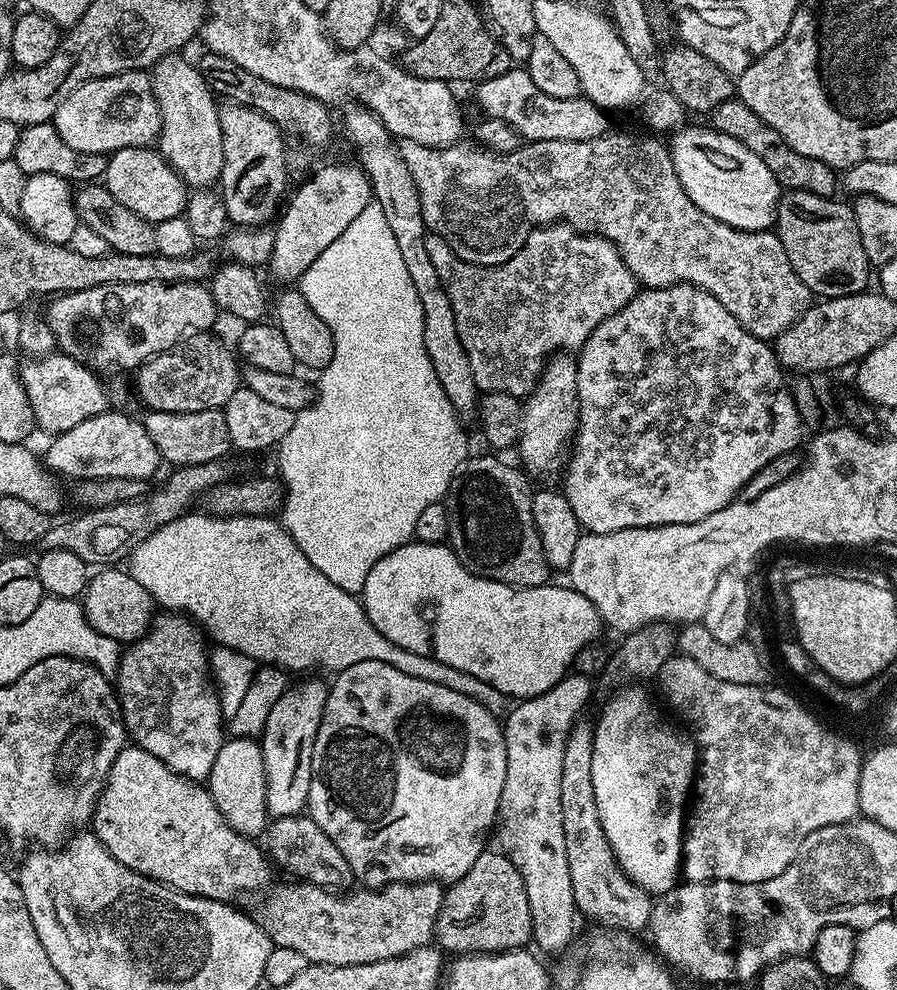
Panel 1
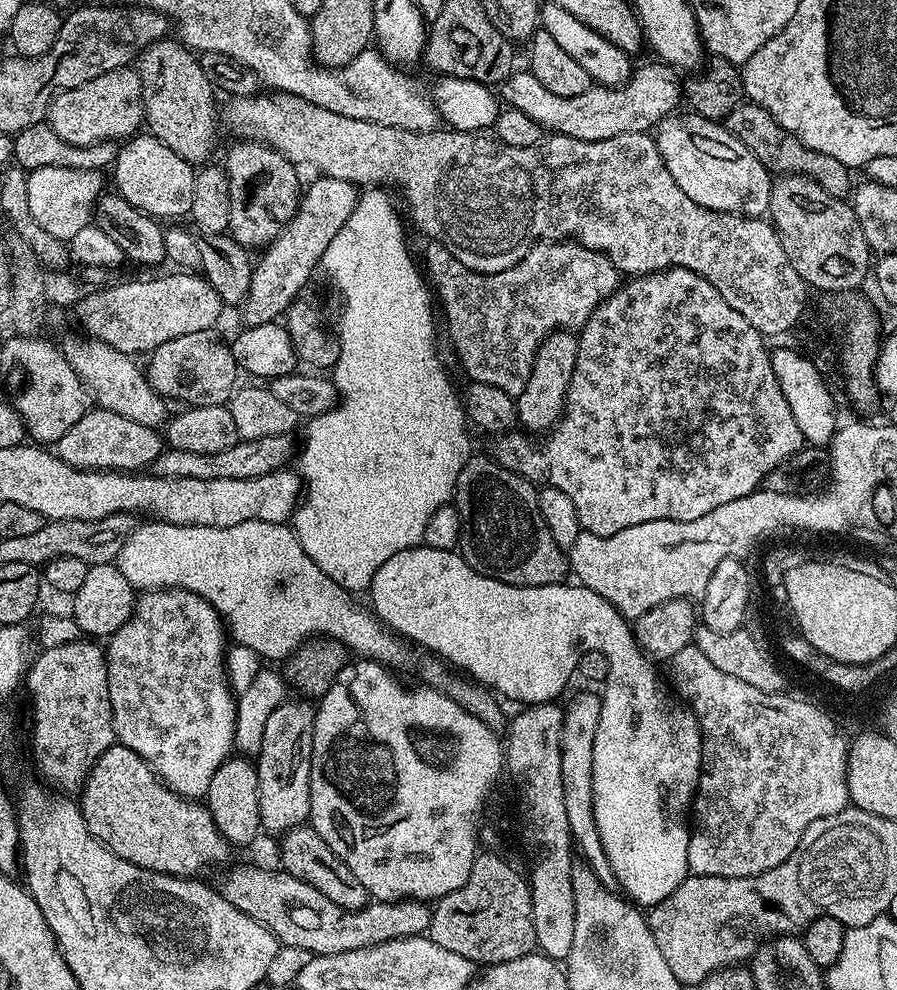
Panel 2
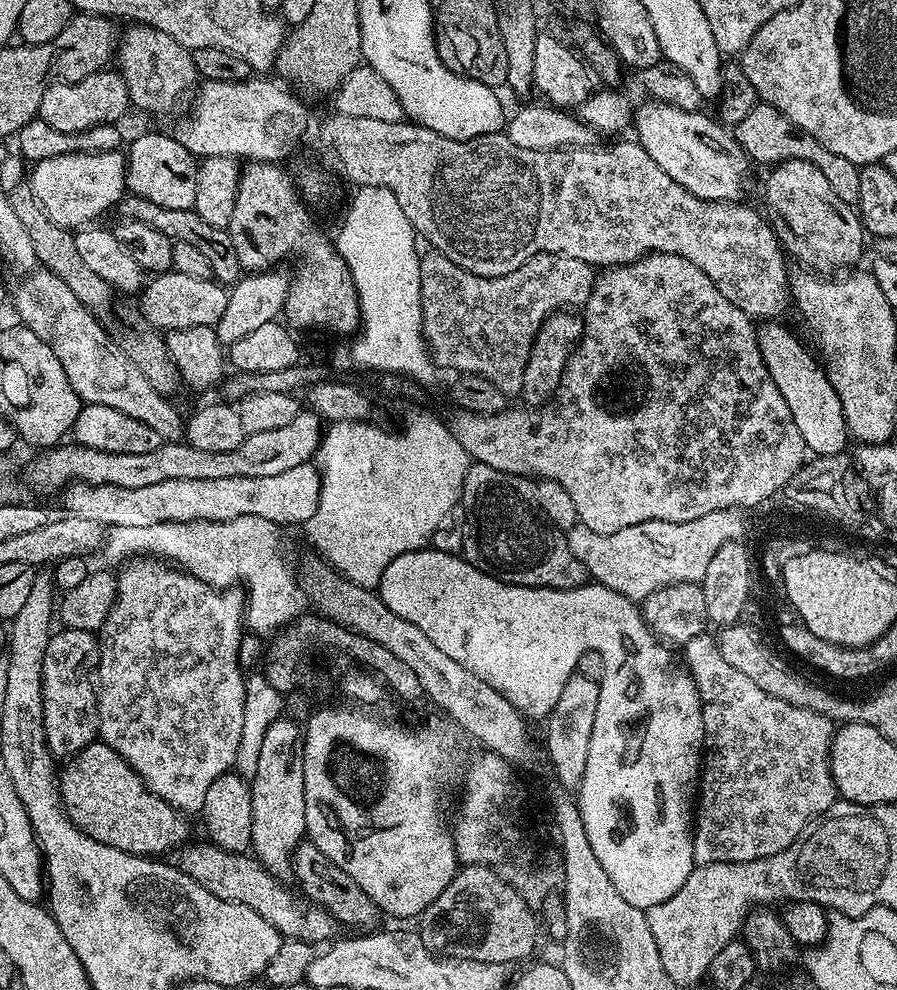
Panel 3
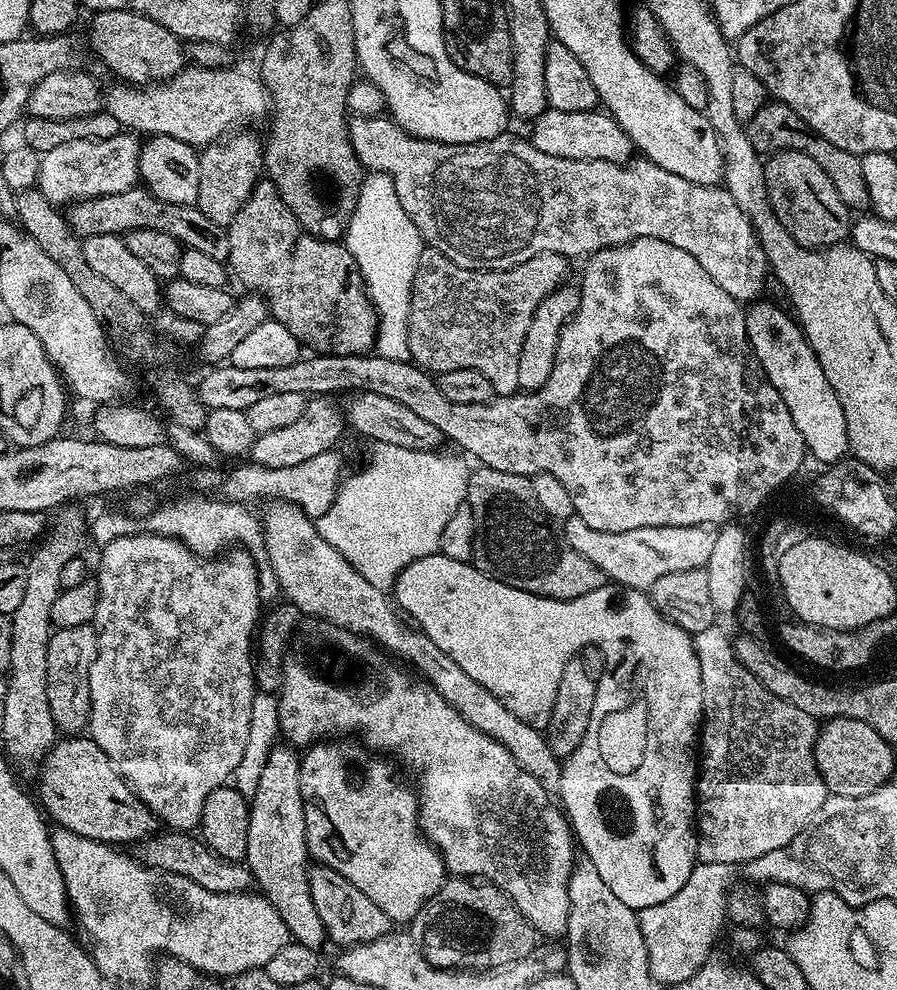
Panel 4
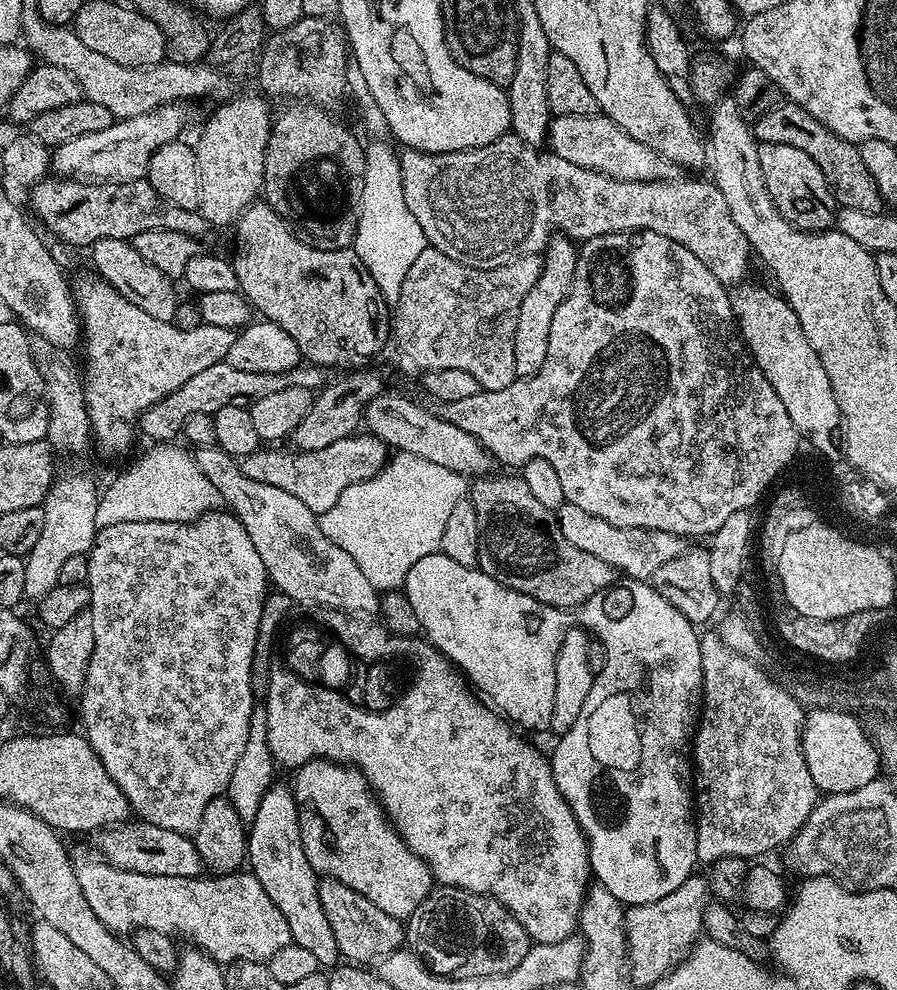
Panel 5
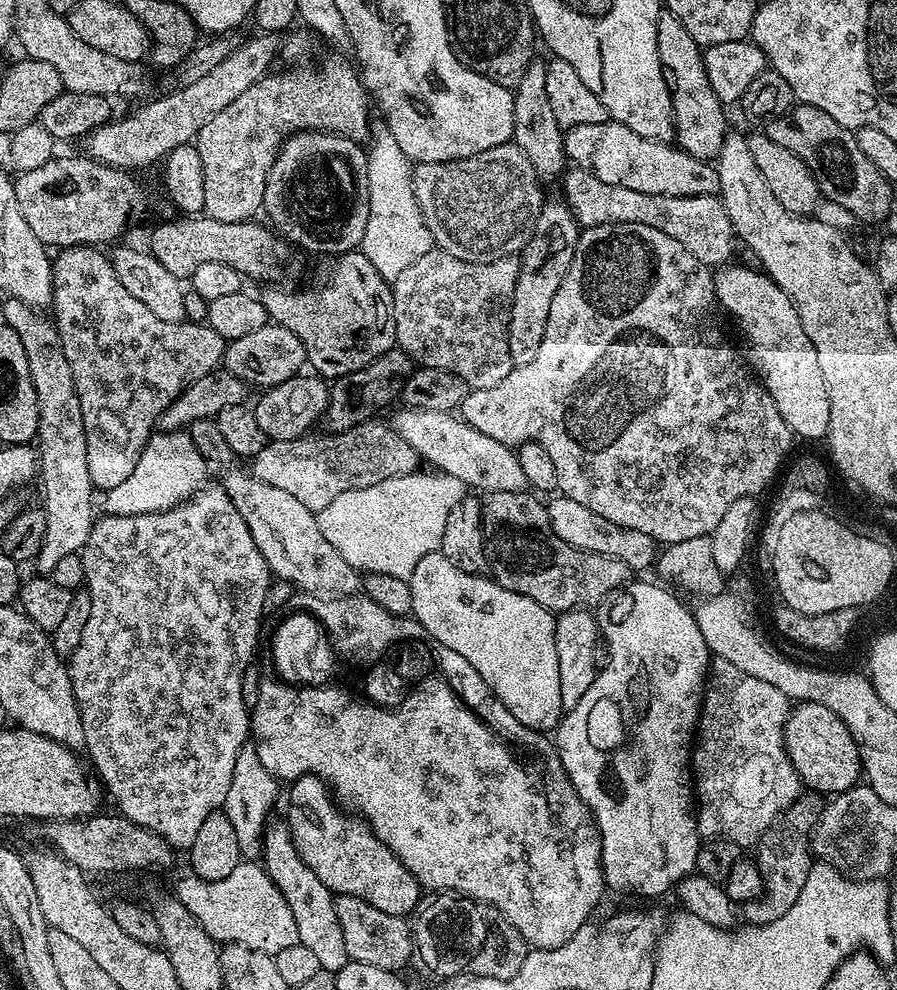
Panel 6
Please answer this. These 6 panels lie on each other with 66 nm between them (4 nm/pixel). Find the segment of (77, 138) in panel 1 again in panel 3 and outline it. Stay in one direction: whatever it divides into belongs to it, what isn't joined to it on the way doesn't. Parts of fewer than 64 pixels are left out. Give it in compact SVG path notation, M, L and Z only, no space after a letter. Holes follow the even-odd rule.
M116 70L95 72L78 82L53 82L42 94L39 119L46 121L54 130L85 132L99 124L116 124L130 109L128 87L124 77Z

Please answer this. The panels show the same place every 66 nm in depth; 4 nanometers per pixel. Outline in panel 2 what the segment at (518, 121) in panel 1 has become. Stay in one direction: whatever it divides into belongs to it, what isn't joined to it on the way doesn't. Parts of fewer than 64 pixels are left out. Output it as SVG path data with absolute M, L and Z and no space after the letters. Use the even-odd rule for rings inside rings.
M651 63L644 64L641 68L639 65L623 86L593 86L586 90L586 94L574 94L574 98L562 98L562 94L553 94L552 91L546 90L546 86L542 86L542 82L538 82L538 78L534 78L530 70L516 70L502 85L502 100L507 107L517 108L522 114L526 114L526 118L540 125L541 129L586 142L602 142L606 138L618 138L618 134L627 132L648 132L655 129L661 120L673 115L679 109L676 107L682 104L681 73L666 63Z

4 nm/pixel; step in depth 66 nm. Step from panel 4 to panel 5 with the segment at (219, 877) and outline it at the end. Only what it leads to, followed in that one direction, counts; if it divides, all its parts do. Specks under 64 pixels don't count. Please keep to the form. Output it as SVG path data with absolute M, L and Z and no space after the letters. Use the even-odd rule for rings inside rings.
M129 818L122 824L103 829L95 840L95 855L118 870L130 870L134 874L158 874L162 878L203 877L206 872L192 836L178 834L178 830L165 830L139 818Z

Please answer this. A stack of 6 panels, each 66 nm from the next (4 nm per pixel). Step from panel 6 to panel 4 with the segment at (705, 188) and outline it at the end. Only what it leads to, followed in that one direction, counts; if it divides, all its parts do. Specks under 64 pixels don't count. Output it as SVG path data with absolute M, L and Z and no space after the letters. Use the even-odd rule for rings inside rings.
M548 108L536 120L531 121L530 139L542 154L554 154L558 158L575 160L601 160L615 164L627 164L633 159L632 140L618 126L614 117L604 110L590 112L567 112Z

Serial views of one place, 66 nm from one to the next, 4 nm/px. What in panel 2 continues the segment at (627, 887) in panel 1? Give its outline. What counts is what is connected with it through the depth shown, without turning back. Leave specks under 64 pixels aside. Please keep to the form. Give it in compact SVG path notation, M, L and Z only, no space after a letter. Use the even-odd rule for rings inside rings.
M580 692L564 708L562 718L562 738L560 750L562 758L562 794L566 798L566 822L570 822L570 834L579 859L592 869L592 873L605 886L613 883L612 867L606 858L606 850L602 850L602 840L598 834L598 826L594 822L594 734L598 734L598 718L602 718L602 702L597 693Z

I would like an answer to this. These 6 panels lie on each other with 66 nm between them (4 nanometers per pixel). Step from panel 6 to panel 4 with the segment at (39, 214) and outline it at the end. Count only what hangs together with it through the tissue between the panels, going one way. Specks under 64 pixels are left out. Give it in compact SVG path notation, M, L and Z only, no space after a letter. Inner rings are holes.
M137 186L122 194L106 194L98 198L81 200L69 207L66 219L72 225L73 232L81 237L94 234L121 235L130 230L162 230L162 234L170 234L184 248L203 250L210 258L227 261L230 254L227 227L218 222L210 222L206 214L195 204L179 204L178 202L162 202L149 188Z

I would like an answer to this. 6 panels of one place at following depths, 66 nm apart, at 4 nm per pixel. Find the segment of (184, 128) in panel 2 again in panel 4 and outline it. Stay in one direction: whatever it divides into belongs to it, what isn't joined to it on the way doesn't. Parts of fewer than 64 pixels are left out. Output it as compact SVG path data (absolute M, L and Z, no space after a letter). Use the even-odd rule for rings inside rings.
M102 10L92 19L92 46L100 60L123 83L143 86L177 76L186 67L186 48L166 26L154 22L154 18L122 10Z

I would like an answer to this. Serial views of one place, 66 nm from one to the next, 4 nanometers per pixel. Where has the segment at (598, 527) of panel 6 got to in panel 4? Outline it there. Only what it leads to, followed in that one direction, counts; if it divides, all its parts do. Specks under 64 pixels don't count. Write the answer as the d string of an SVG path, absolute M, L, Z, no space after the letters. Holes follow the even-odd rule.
M573 514L563 521L562 535L571 548L578 550L578 554L590 558L590 562L594 562L611 583L648 590L658 578L662 578L662 574L704 568L714 550L716 532L708 526L650 526L607 532L586 526L580 516Z

